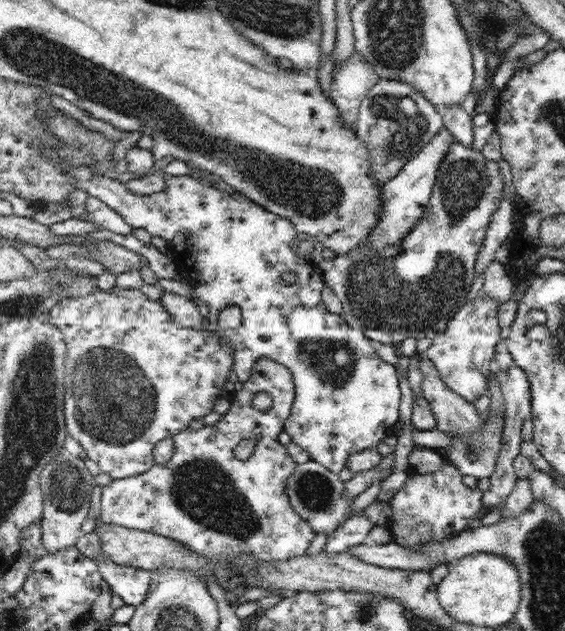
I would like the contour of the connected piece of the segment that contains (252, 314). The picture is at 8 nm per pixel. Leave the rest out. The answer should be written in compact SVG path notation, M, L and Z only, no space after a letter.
M81 167L76 172L76 179L78 180L78 186L86 188L91 196L97 197L104 204L109 205L111 208L116 209L118 213L122 215L125 219L125 222L131 226L133 230L139 230L143 228L145 232L149 232L151 236L155 238L163 238L167 240L169 244L168 253L175 264L177 265L177 270L180 274L187 278L194 288L194 295L198 295L203 302L206 302L209 308L209 328L217 329L219 324L219 317L222 310L225 310L227 307L237 306L241 311L241 326L245 328L245 348L236 348L236 361L234 366L234 372L238 376L238 381L247 384L249 378L251 378L253 367L255 363L259 362L261 359L269 359L274 363L281 364L285 368L291 371L291 377L293 377L294 383L294 402L292 404L292 409L290 412L289 419L287 420L287 426L285 426L284 431L290 435L293 440L292 442L302 446L305 451L308 451L311 454L311 459L314 462L317 462L334 473L340 473L344 467L347 467L347 462L351 460L351 456L363 454L363 452L369 452L376 448L377 444L381 442L385 437L394 435L395 424L399 421L399 408L401 402L401 390L406 388L405 382L400 376L399 369L400 367L391 364L391 362L386 362L379 357L377 350L375 349L374 341L369 338L361 329L351 326L342 315L330 312L325 307L323 300L321 299L321 290L323 290L323 282L321 282L321 274L314 274L312 278L309 278L311 272L307 270L316 270L316 266L312 265L305 266L303 268L303 260L297 262L299 266L299 276L301 276L301 288L285 288L285 286L279 286L279 274L283 268L291 266L293 262L285 260L285 254L291 252L291 241L298 235L294 224L287 220L286 218L277 216L272 212L267 211L267 209L260 207L257 204L251 202L251 200L236 196L231 196L227 190L223 192L220 189L217 189L212 184L208 184L203 178L199 176L191 175L180 175L180 176L169 176L168 178L168 187L159 194L143 195L133 192L128 186L127 183L118 181L117 179L112 178L112 176L101 177L93 175L91 173L91 167Z

